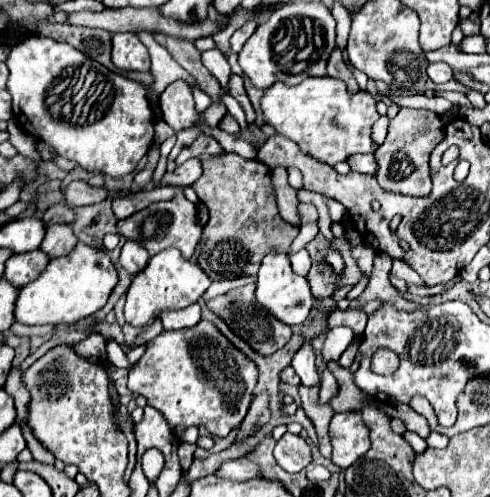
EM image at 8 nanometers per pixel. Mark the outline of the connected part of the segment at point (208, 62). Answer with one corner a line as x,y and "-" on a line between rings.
210,49
210,51
204,51
202,53
202,63
218,79
220,87
224,91
228,91
228,81
230,81
230,75
232,75
230,65
228,65
228,59
218,49

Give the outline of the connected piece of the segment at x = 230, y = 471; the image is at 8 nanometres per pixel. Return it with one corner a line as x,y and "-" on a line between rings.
238,459
238,461
228,461
224,463
216,475
224,477
224,479
232,479
232,481
246,481
246,479
254,479
254,477
262,477
262,469
252,463
250,459

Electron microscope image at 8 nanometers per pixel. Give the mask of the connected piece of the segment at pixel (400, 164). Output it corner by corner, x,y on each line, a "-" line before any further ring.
400,109
398,115
388,125
386,141
374,153
378,163
378,173
376,173
378,183
384,189
402,195
416,195
416,197
428,195
432,189
428,159
432,149
442,139
444,139
444,125
436,113
426,109

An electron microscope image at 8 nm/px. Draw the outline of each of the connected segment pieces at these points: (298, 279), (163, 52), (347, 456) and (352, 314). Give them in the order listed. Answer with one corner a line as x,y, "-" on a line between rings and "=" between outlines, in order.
268,253
262,259
260,271
258,271
258,287
256,287
258,301
282,323
286,325
300,325
308,319
308,313
312,309
312,293
308,287
306,277
296,275
290,267
290,259
284,253
=
147,31
136,32
139,39
150,49
150,57
152,57
152,73
154,73
154,85
152,85
152,91
148,91
148,97
152,101
156,101
154,97
158,97
168,85
170,81
176,81
176,79
182,79
186,81
188,85
196,87
196,81
190,79
190,73
186,69
182,69
174,59
172,55
168,53
166,47
162,47
160,43
154,41
153,35
=
336,413
330,421
330,441
332,441
332,463
340,469
354,465
368,449
368,427
360,413
=
336,309
334,317
330,317
330,327
345,325
350,327
358,336
364,333
367,321
368,315
364,311
360,311
360,309

